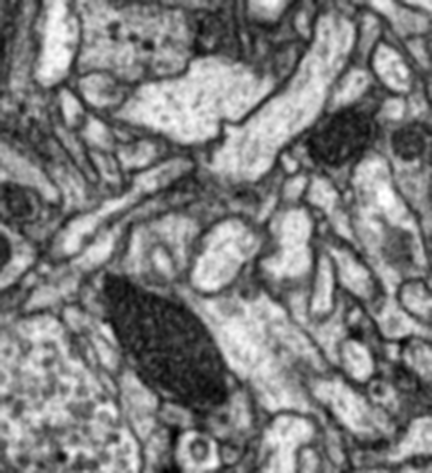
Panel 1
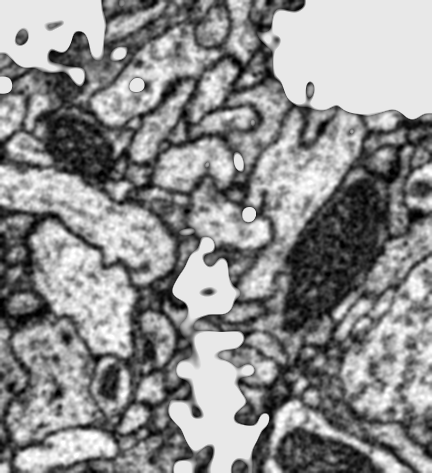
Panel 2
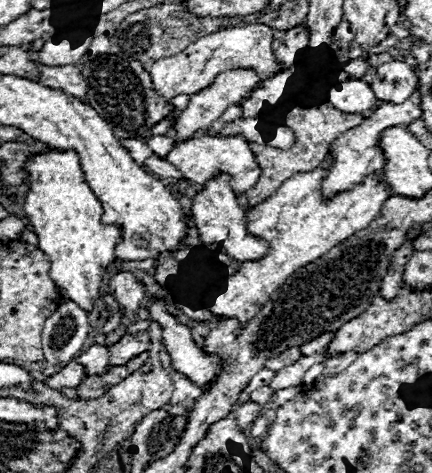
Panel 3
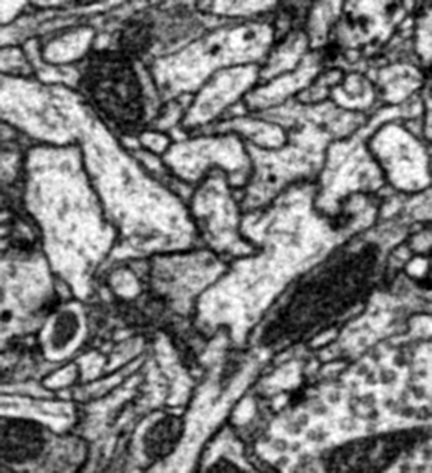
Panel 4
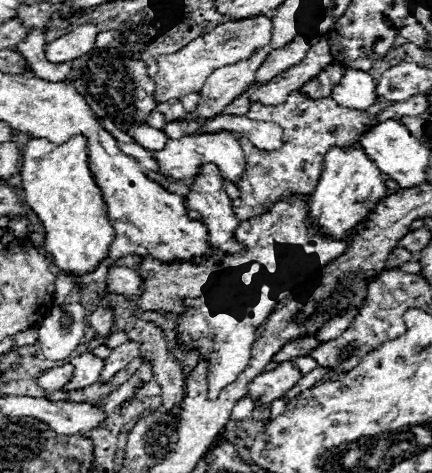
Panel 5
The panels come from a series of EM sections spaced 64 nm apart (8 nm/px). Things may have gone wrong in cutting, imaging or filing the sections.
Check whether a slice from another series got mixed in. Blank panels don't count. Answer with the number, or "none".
none

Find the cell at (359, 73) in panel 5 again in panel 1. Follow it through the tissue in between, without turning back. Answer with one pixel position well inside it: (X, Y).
(357, 362)

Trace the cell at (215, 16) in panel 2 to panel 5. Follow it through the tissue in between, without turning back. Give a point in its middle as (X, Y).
(277, 63)

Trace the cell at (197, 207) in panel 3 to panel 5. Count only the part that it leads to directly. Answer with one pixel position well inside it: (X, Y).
(206, 201)

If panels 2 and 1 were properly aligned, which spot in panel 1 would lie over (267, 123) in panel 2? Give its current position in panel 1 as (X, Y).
(309, 320)

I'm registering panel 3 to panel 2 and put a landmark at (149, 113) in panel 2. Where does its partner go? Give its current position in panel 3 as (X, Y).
(199, 97)

